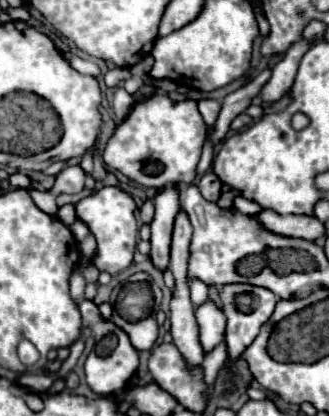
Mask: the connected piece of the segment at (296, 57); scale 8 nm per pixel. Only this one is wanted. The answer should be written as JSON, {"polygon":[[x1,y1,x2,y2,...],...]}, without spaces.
{"polygon":[[307,42,305,46,291,46,279,58,279,62,273,68,271,80,263,86,263,92,261,92,261,98,265,102,277,102,291,90,291,86,295,82,295,74,297,74,297,64,311,46,313,46,311,42]]}

